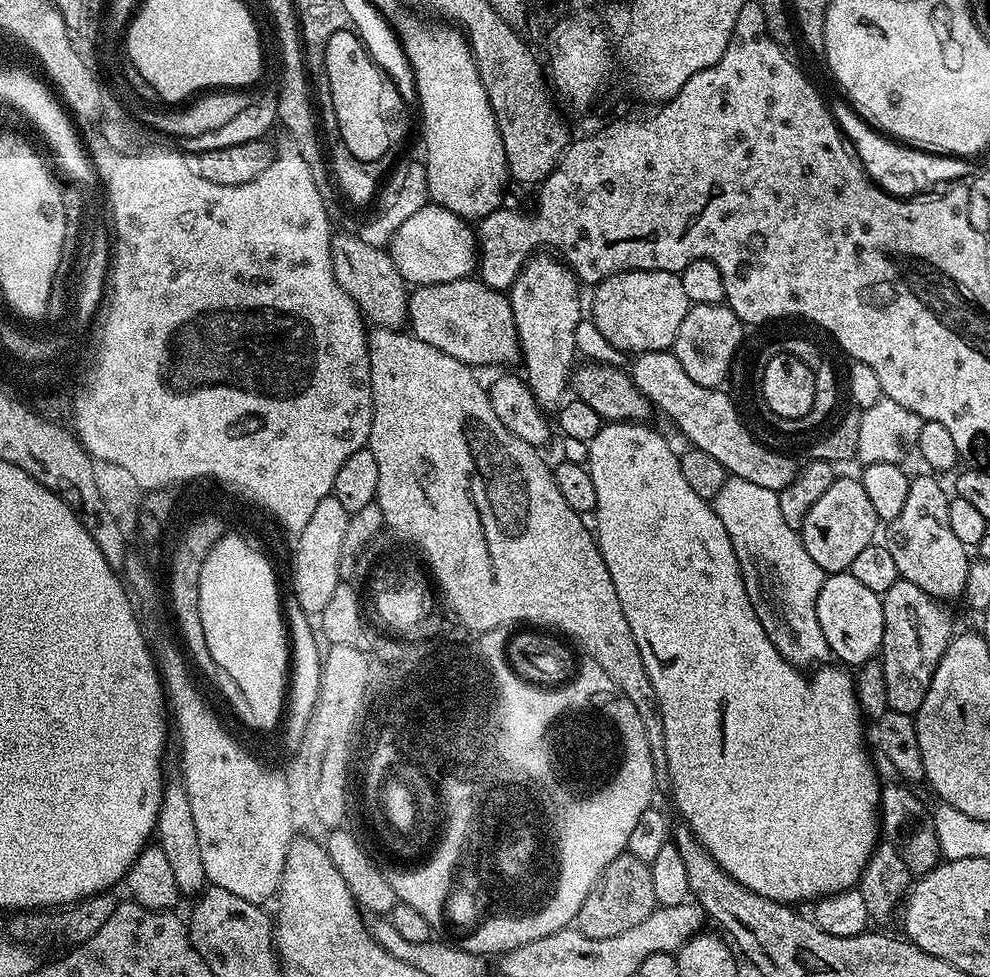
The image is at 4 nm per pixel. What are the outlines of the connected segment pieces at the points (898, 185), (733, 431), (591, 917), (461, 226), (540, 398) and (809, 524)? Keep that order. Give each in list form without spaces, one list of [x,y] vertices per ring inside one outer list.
[[[851,103],[832,104],[830,111],[836,119],[836,124],[844,133],[845,141],[850,145],[855,157],[864,167],[865,172],[872,177],[875,183],[879,184],[884,191],[892,196],[901,198],[916,198],[921,194],[928,194],[933,191],[935,184],[948,186],[953,182],[960,182],[963,176],[973,175],[973,166],[967,159],[960,159],[957,156],[945,156],[933,154],[921,149],[911,147],[903,142],[897,142],[889,138],[885,133],[877,130],[869,121],[865,120]]]
[[[641,352],[630,367],[632,381],[642,390],[642,394],[652,404],[657,413],[669,416],[676,423],[676,428],[688,439],[687,443],[698,450],[706,450],[710,458],[722,462],[725,473],[742,478],[746,482],[754,482],[754,486],[762,486],[766,490],[779,494],[783,488],[790,486],[793,480],[792,464],[788,460],[773,456],[748,439],[740,424],[733,416],[734,402],[727,391],[720,388],[698,386],[686,370],[682,370],[682,362],[678,362],[675,352]]]
[[[627,850],[614,858],[614,862],[606,866],[606,870],[590,890],[590,894],[586,894],[586,902],[582,902],[582,910],[578,910],[574,927],[586,934],[586,938],[614,938],[633,926],[638,926],[638,922],[642,922],[642,918],[646,918],[658,906],[648,866]]]
[[[429,202],[410,214],[392,235],[387,253],[408,286],[441,284],[469,279],[478,268],[478,236],[464,217],[446,210],[446,206]]]
[[[533,254],[524,261],[522,270],[507,293],[514,310],[516,336],[520,339],[522,365],[524,364],[522,372],[528,381],[528,389],[545,410],[555,409],[565,399],[564,391],[569,391],[570,388],[570,377],[577,363],[580,291],[580,281],[563,259],[552,254]]]
[[[855,475],[844,476],[832,483],[830,490],[810,506],[810,514],[806,514],[806,522],[799,528],[800,541],[806,546],[806,554],[818,562],[825,574],[846,572],[851,569],[855,556],[866,550],[877,539],[878,521],[874,514],[874,506],[862,490],[862,482]]]

